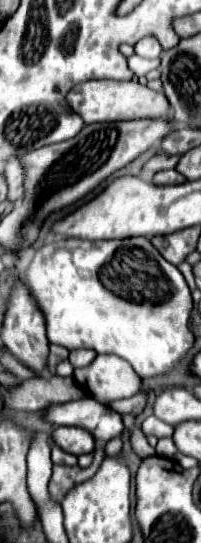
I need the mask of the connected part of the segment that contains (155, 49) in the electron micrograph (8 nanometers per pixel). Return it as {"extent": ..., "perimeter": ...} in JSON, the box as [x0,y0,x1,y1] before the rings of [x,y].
{"extent":[134,38,162,60],"perimeter":[[[142,38],[136,46],[134,46],[134,52],[138,54],[138,56],[142,56],[142,58],[150,58],[150,60],[154,60],[154,58],[160,58],[160,54],[162,54],[162,46],[158,44],[158,40],[154,40],[154,38]]]}

